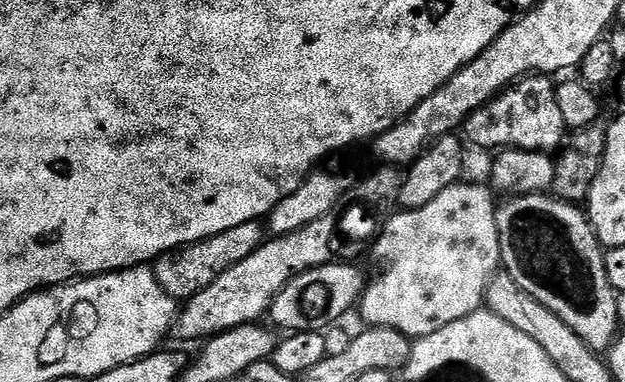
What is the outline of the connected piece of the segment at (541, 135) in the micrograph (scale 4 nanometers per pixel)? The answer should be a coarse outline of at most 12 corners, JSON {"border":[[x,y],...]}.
{"border":[[531,75],[466,120],[493,151],[553,154],[568,130],[555,82]]}

